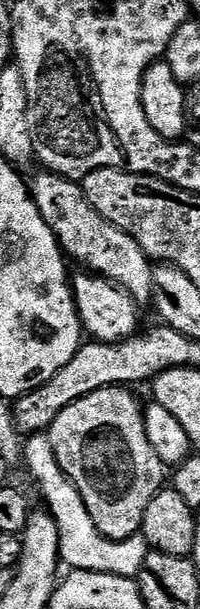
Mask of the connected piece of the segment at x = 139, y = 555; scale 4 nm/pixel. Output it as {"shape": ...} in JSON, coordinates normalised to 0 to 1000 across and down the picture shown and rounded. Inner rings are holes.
{"shape":[[[260,749],[230,752],[170,752],[150,759],[165,775],[210,801],[230,818],[255,847],[290,860],[300,870],[300,916],[345,934],[460,936],[480,941],[575,941],[600,947],[665,951],[685,947],[710,934],[715,923],[730,921],[750,905],[745,893],[705,877],[650,880],[615,888],[545,887],[510,880],[460,857],[455,846],[440,844],[435,833],[365,793]]]}

